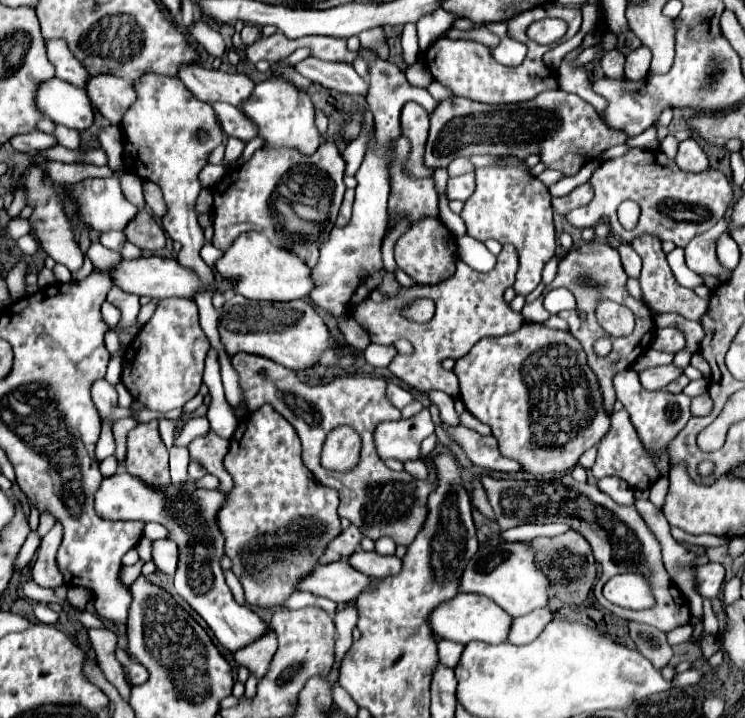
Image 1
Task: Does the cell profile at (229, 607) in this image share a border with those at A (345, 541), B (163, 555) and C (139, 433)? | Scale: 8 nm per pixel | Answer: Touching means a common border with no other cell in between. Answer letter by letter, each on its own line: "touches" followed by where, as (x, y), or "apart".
A: apart
B: touches (177, 553)
C: touches (144, 481)

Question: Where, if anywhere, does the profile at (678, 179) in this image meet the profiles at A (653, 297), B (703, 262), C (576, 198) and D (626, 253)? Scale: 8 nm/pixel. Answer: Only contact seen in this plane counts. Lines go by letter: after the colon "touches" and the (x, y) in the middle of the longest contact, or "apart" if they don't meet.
A: touches (650, 236)
B: touches (703, 232)
C: touches (588, 203)
D: touches (626, 242)

